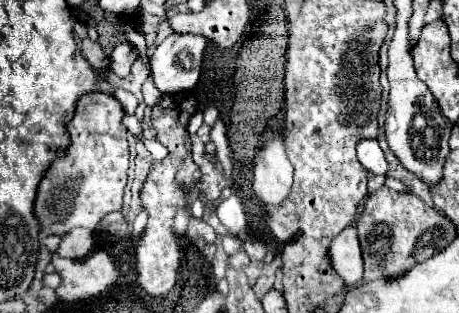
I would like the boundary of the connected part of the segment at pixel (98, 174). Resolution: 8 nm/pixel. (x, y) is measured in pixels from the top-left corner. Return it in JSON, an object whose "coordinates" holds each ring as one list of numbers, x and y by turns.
{"coordinates":[[90,92,78,100,76,114,68,124,70,148,60,158,54,160,54,164,48,168,48,172,44,174,44,178,38,186,34,212,42,224,44,234,64,236,76,226,94,230,96,224,106,214,122,210,124,186,126,186,126,178,128,178,128,130,122,122,124,114,126,112,124,112,122,104,114,96,104,94,104,92]]}

